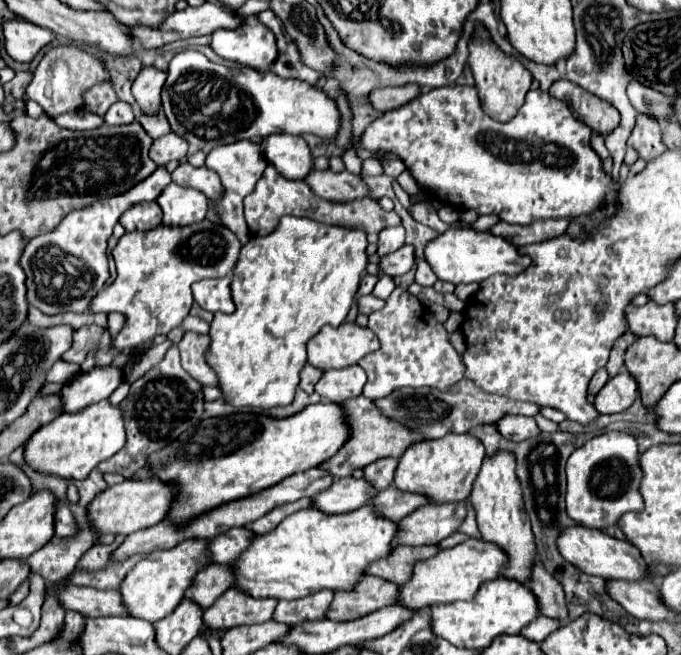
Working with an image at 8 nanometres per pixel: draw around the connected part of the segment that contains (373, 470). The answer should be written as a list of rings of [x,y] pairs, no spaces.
[[[380,458],[372,464],[368,464],[364,468],[364,478],[376,488],[376,490],[384,490],[390,486],[390,482],[394,480],[394,472],[396,472],[396,464],[398,458]]]

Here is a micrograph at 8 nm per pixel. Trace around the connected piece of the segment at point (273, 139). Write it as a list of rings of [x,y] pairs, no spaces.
[[[266,136],[260,142],[266,160],[288,180],[298,180],[312,168],[312,156],[302,136]]]

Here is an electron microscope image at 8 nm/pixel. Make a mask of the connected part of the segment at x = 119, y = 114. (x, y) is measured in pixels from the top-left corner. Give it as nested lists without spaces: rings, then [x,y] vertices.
[[[116,102],[116,104],[112,104],[110,110],[106,112],[104,122],[112,124],[112,126],[118,126],[118,124],[130,124],[130,122],[134,122],[134,118],[136,118],[136,116],[134,116],[132,104],[128,104],[128,102]]]

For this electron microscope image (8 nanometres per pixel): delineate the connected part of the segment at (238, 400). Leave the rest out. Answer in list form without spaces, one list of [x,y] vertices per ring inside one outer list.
[[[284,216],[278,224],[278,228],[274,232],[270,232],[268,236],[254,236],[250,238],[250,242],[242,248],[238,264],[234,268],[234,276],[232,276],[232,300],[236,304],[236,312],[232,314],[214,314],[214,320],[210,324],[210,350],[208,350],[208,364],[216,370],[218,378],[220,378],[220,390],[224,392],[224,400],[230,402],[232,406],[256,406],[256,408],[272,408],[272,406],[284,406],[290,404],[294,400],[294,390],[300,382],[300,370],[306,364],[306,342],[320,332],[320,328],[324,324],[330,326],[340,326],[348,312],[350,306],[354,304],[354,296],[358,292],[360,286],[360,278],[368,266],[368,258],[366,258],[366,232],[364,230],[354,230],[354,228],[336,228],[330,224],[320,224],[316,220],[308,220],[308,218],[296,218],[296,216]]]

